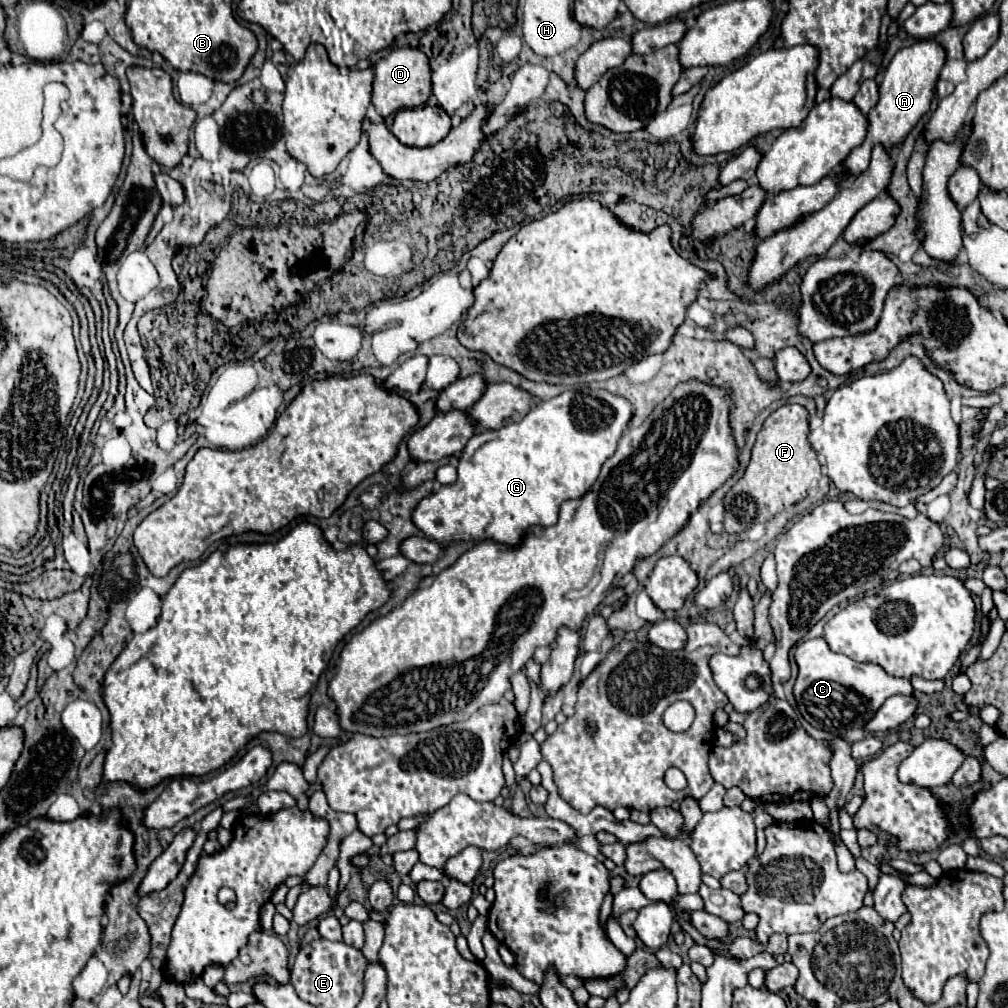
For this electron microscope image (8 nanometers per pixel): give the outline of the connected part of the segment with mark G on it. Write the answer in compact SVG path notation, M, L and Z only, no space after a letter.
M588 386L566 390L560 396L534 406L520 422L472 436L458 462L458 480L420 500L412 520L416 520L416 528L436 544L492 540L496 544L518 546L530 526L548 528L556 524L560 504L588 492L596 482L602 464L614 454L616 442L626 430L630 416L632 404L626 398Z

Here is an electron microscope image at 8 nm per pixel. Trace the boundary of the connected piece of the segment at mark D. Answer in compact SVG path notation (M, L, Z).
M396 48L374 66L372 104L380 116L390 116L402 108L416 108L426 104L432 94L431 68L428 58L418 48Z

